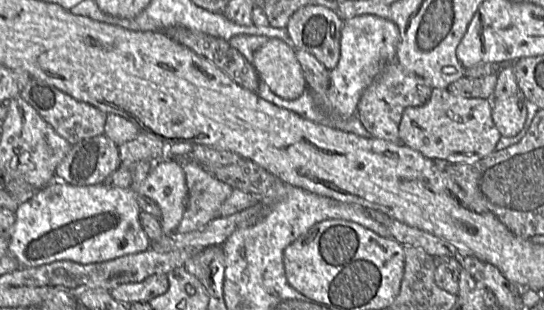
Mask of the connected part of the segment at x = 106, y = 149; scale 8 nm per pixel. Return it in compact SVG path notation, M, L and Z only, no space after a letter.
M101 134L72 145L57 166L54 180L75 186L96 185L120 165L119 146Z

